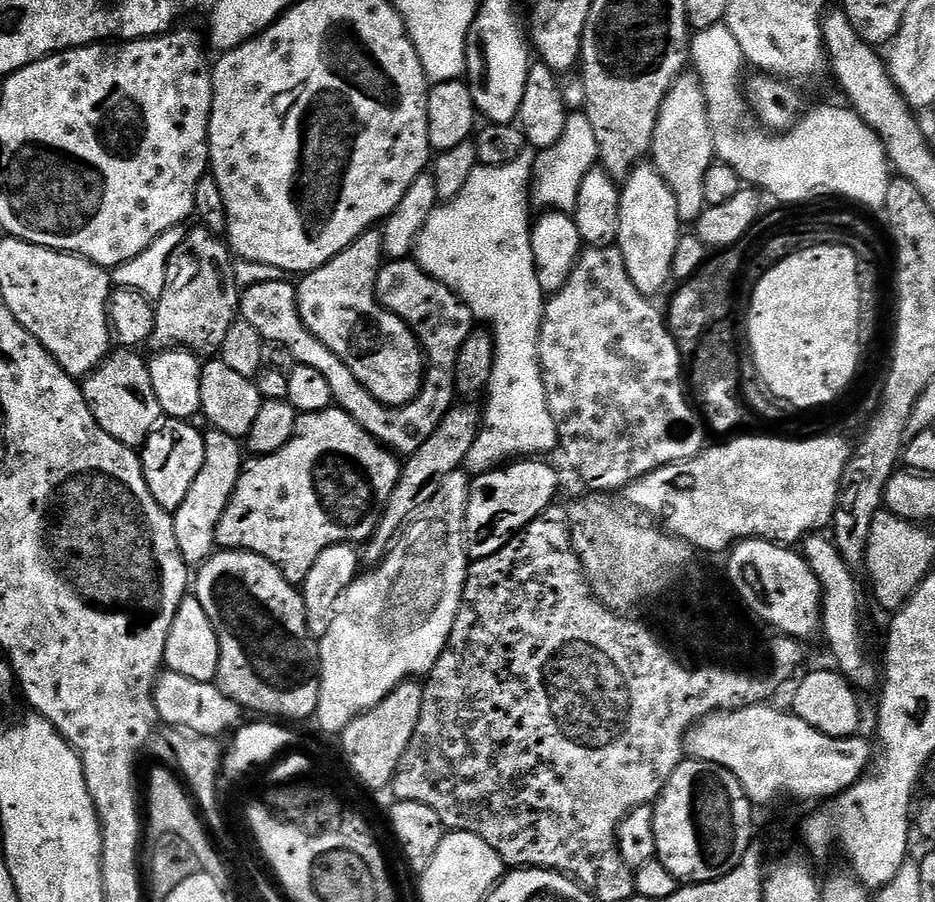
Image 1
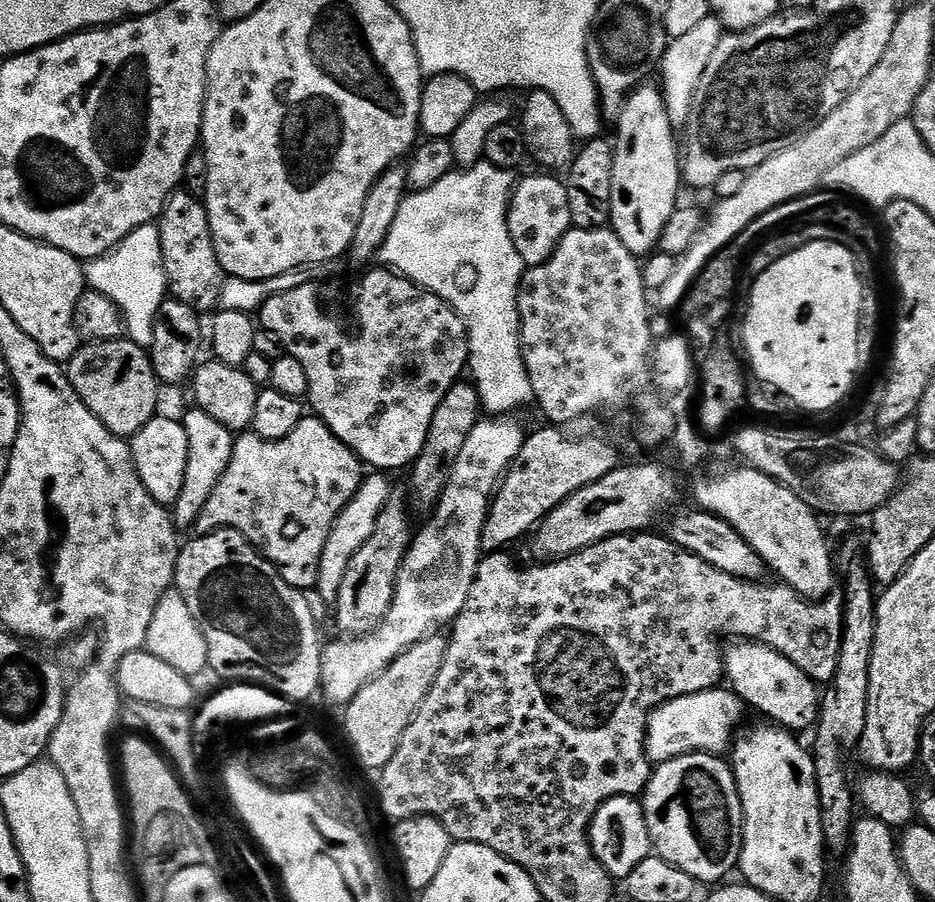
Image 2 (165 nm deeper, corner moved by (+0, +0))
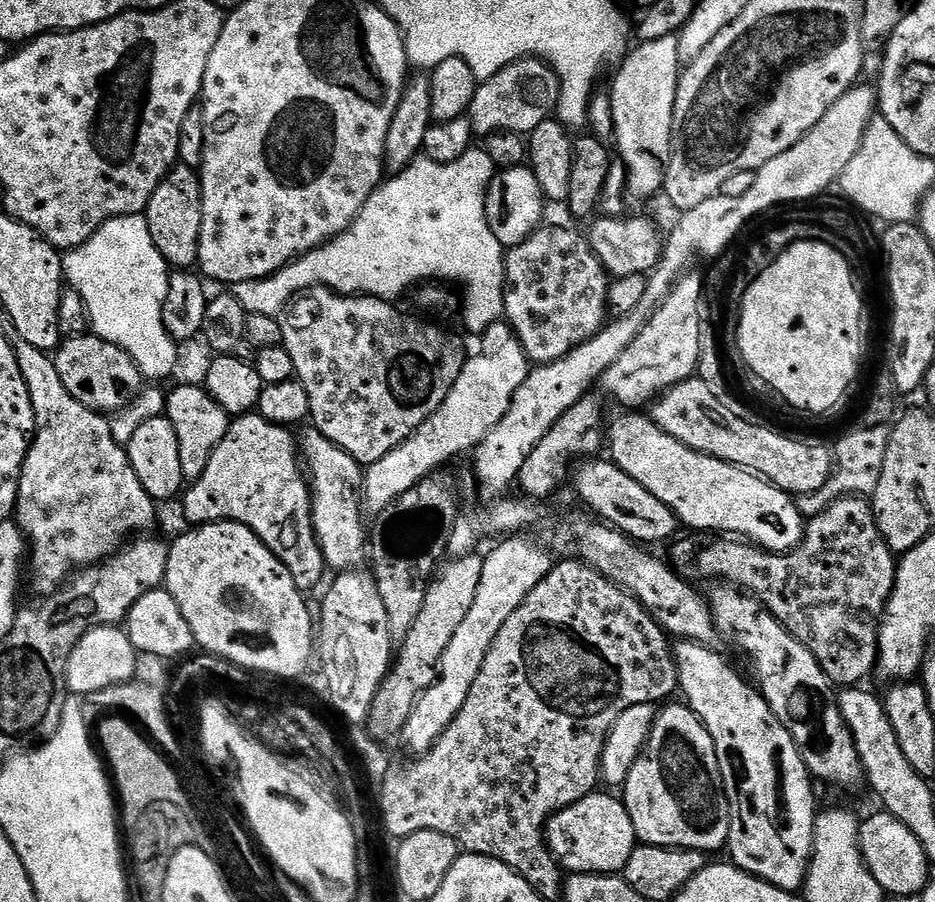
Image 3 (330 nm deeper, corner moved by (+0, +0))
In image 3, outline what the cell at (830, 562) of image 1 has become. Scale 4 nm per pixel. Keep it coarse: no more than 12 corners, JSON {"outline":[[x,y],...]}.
{"outline":[[647,415],[607,455],[681,525],[767,552],[800,545],[795,499],[690,450]]}

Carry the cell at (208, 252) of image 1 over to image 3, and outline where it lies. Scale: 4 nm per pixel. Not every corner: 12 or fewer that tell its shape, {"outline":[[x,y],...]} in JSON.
{"outline":[[171,168],[142,215],[176,270],[197,267],[202,186]]}

